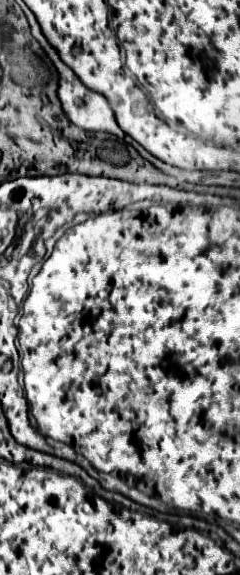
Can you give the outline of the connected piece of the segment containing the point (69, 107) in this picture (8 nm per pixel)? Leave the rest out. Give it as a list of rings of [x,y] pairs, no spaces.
[[[59,55],[51,57],[57,73],[59,73],[59,87],[57,87],[57,97],[61,101],[61,109],[65,111],[67,119],[85,129],[85,131],[107,131],[113,133],[127,143],[131,143],[135,149],[141,145],[135,143],[129,135],[121,131],[121,127],[115,121],[115,115],[107,103],[107,99],[95,91],[89,91],[77,77],[75,73],[65,67],[65,63],[59,59]]]

